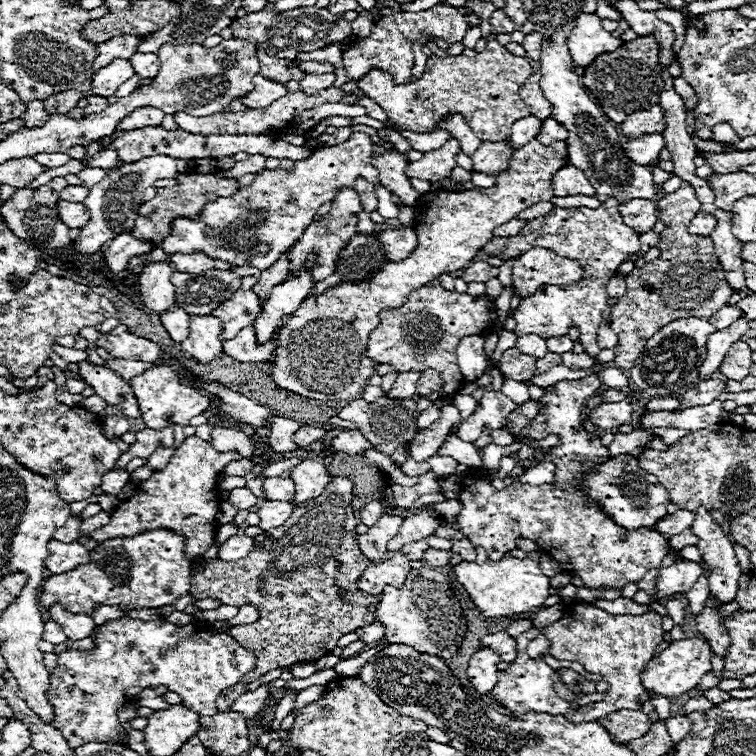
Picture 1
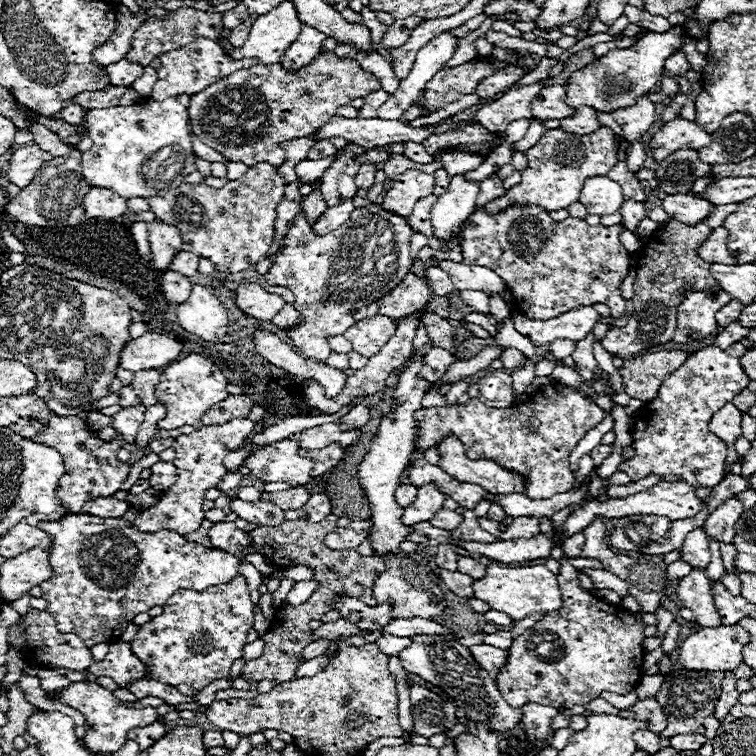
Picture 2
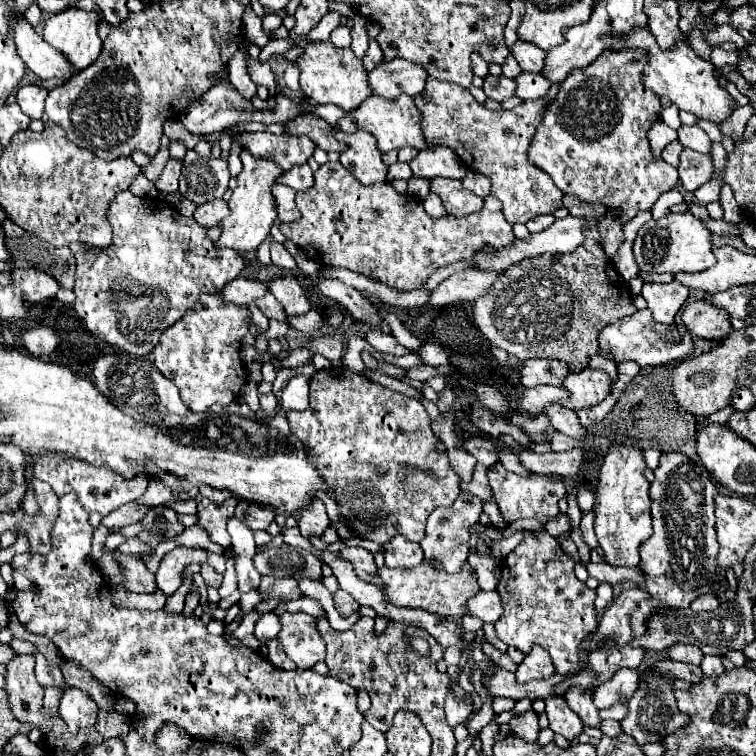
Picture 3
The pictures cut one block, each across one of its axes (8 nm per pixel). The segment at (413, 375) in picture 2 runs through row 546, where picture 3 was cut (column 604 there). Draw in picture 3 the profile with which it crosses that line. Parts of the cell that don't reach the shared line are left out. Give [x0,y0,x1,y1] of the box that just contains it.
[560,368,612,410]

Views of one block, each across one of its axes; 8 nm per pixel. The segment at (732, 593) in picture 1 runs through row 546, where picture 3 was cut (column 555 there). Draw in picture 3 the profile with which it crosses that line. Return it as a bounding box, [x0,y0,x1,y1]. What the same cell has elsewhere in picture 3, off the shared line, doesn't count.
[544,696,584,740]

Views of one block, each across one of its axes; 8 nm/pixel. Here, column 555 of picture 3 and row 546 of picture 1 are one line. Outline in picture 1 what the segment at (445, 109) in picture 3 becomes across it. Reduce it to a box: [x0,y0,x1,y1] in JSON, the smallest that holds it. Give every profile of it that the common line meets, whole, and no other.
[92,436,240,562]

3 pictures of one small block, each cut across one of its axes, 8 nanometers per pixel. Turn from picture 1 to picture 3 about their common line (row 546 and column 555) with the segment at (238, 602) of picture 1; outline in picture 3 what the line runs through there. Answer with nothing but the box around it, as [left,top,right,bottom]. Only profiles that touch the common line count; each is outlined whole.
[472,196,636,372]

